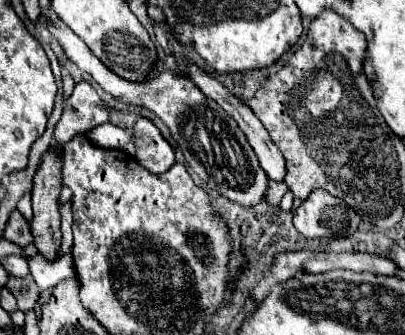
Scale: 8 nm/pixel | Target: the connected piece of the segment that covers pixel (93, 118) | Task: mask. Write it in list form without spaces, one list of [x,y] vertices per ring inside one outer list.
[[[81,81],[65,99],[61,119],[55,127],[55,145],[63,147],[75,133],[87,133],[91,127],[103,123],[109,123],[109,109],[103,105],[97,91],[87,81]]]

